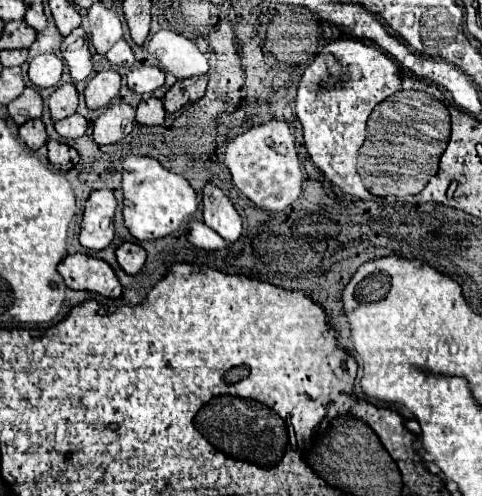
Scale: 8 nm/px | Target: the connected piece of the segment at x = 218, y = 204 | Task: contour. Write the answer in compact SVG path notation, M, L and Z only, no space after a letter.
M207 183L203 187L203 199L205 199L205 223L211 229L215 229L225 241L229 243L237 241L241 235L241 215L227 199L227 195L213 183Z

